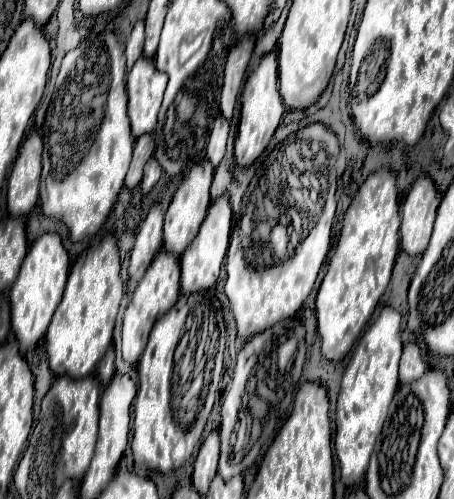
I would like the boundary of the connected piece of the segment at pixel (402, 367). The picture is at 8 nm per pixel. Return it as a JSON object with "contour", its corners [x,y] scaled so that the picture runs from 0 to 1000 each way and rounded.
{"contour":[[[901,685],[888,693],[888,709],[883,709],[883,729],[879,729],[879,766],[883,770],[905,770],[919,758],[932,754],[932,745],[941,741],[941,729],[927,717],[923,693]]]}

